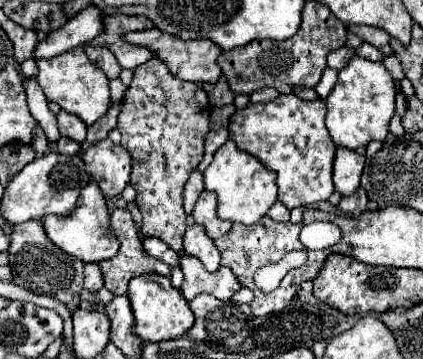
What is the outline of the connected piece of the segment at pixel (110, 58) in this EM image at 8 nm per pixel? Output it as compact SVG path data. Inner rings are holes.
M84 45L84 51L86 51L88 59L90 59L92 63L96 63L96 65L98 65L106 75L108 75L108 79L114 79L114 77L120 75L122 69L120 69L116 57L110 53L110 49L106 49L106 47Z

